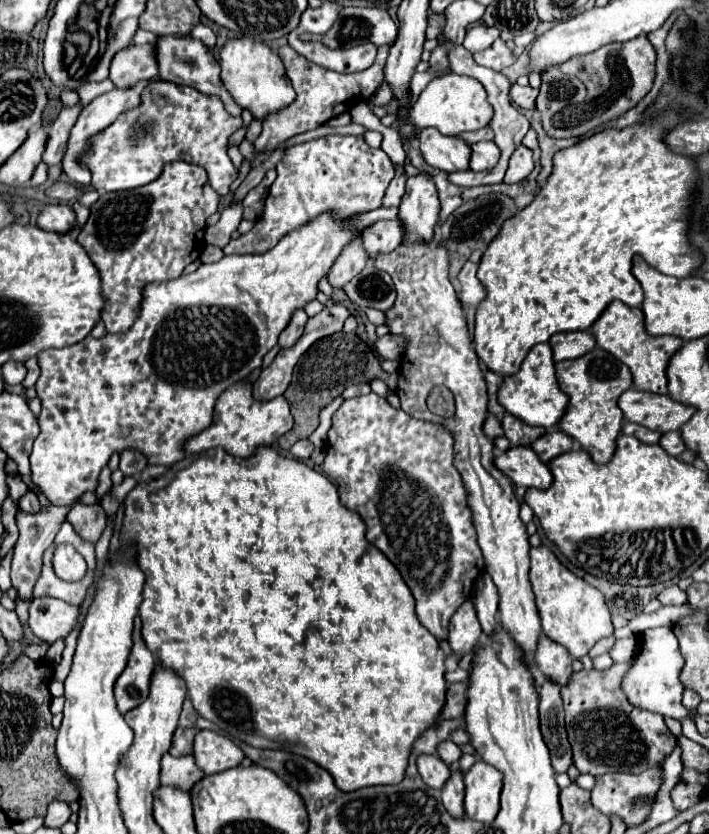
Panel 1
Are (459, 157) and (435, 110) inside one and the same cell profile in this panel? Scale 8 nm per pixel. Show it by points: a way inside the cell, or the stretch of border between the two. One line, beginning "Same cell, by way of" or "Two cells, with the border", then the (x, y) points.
Two cells, with the border (420, 130), (426, 128), (435, 128), (438, 129), (438, 132), (441, 132), (443, 135), (457, 136)

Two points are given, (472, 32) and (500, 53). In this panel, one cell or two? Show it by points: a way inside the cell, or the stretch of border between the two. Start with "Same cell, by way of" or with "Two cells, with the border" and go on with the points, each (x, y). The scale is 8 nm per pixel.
Two cells, with the border (473, 54), (478, 53), (479, 51), (484, 51), (485, 49), (487, 49), (487, 47), (490, 47), (498, 38), (500, 38)

